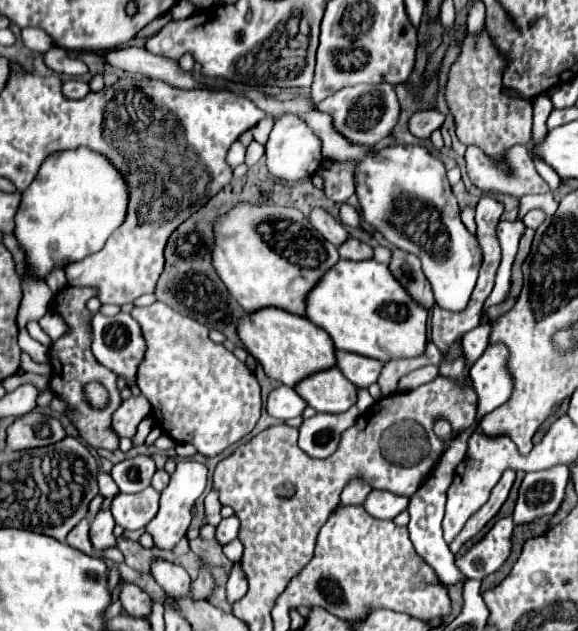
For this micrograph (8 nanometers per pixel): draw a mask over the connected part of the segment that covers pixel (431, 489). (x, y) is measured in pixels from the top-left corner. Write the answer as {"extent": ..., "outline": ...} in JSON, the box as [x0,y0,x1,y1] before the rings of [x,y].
{"extent":[409,428,475,586],"outline":[[[475,428],[467,430],[463,436],[459,436],[451,448],[441,456],[437,468],[429,474],[429,478],[425,480],[425,484],[411,496],[411,502],[409,502],[409,536],[411,536],[411,542],[417,550],[419,556],[423,556],[423,560],[433,566],[433,570],[437,572],[439,580],[445,582],[447,586],[453,586],[453,584],[459,584],[459,582],[467,582],[467,576],[463,576],[455,566],[453,566],[453,554],[449,550],[449,546],[445,544],[443,540],[443,530],[441,530],[441,522],[443,522],[443,508],[445,508],[445,492],[453,480],[453,472],[455,472],[455,466],[463,460],[465,456],[465,450],[467,450],[467,436],[473,432]]]}

